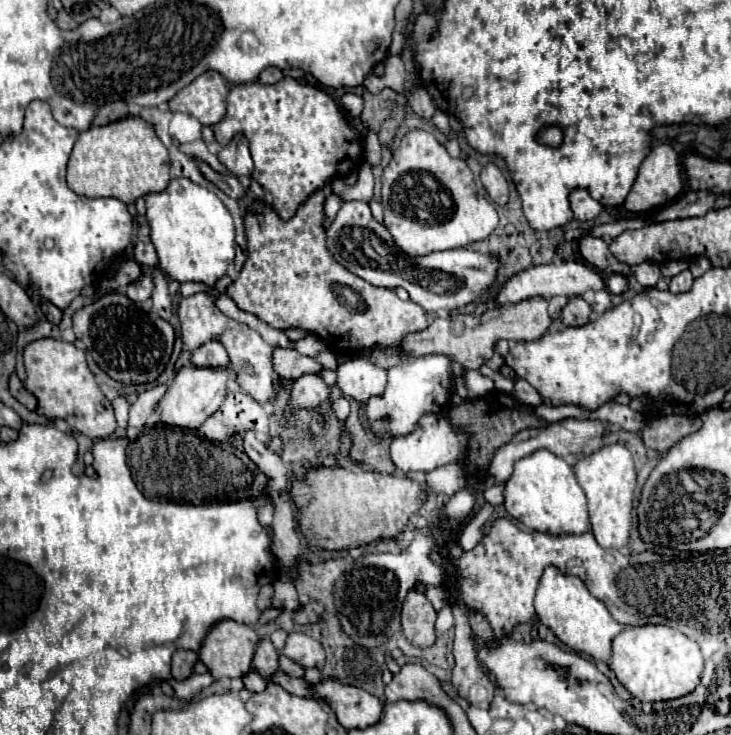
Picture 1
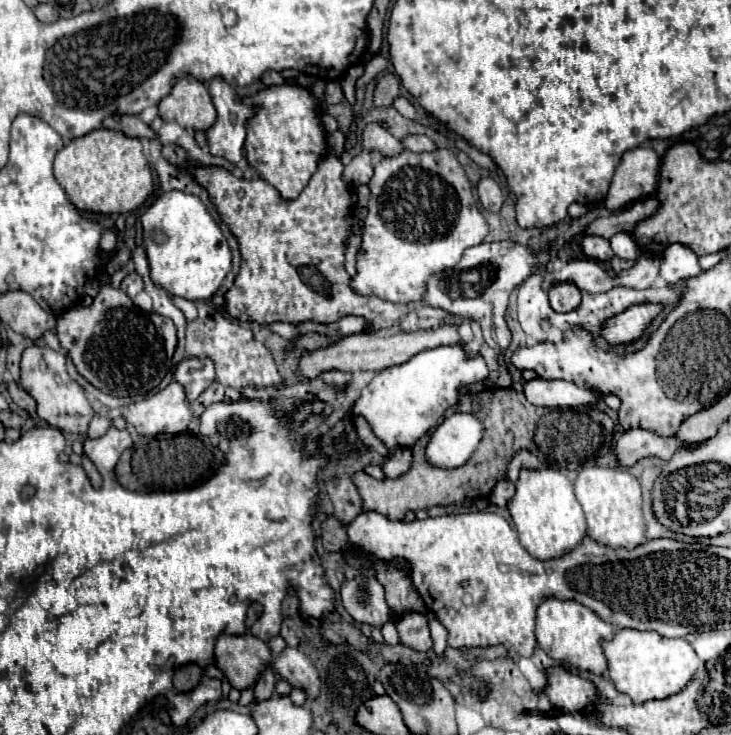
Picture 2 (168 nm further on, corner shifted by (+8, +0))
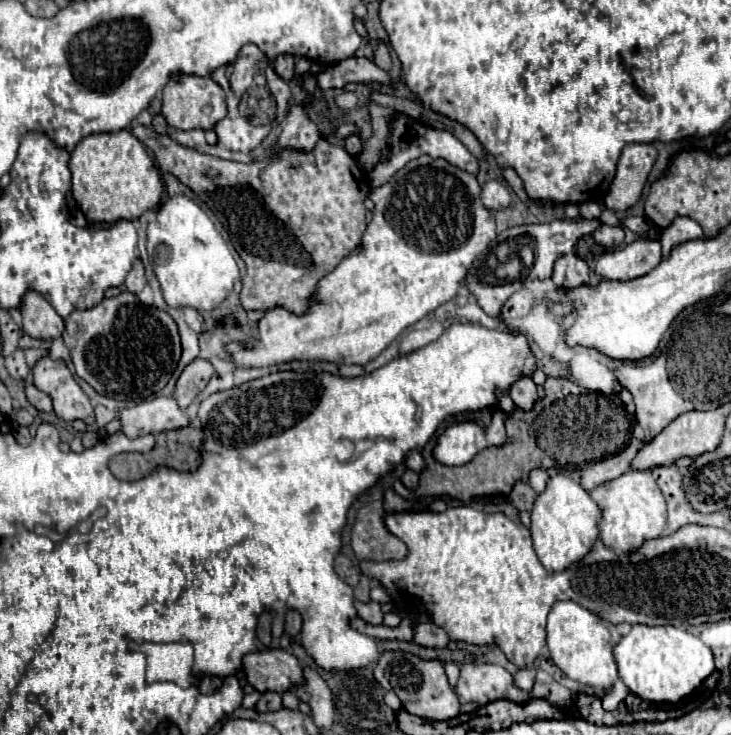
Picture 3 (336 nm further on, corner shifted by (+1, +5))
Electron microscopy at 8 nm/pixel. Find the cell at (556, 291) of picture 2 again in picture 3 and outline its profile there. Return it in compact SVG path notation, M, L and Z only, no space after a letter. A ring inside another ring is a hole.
M565 254L555 262L551 280L563 290L585 286L589 282L589 266L579 256Z

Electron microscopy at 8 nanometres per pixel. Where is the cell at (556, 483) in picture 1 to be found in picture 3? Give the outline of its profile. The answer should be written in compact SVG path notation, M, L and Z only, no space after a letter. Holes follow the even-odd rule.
M553 474L547 488L537 494L531 510L531 538L537 558L547 570L565 570L569 564L581 560L599 536L597 530L599 506L589 498L587 490L567 474Z

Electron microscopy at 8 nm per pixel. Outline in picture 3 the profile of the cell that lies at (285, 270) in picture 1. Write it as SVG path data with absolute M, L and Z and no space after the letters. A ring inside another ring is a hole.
M145 124L133 126L131 134L153 150L163 172L171 172L199 194L229 230L235 250L247 264L241 290L247 312L281 306L305 314L319 280L361 242L367 226L363 202L369 194L369 178L341 146L319 140L309 154L285 150L261 162L239 164L181 146Z

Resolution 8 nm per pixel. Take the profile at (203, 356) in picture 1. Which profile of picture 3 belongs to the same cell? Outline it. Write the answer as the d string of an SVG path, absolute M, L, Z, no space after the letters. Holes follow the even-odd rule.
M195 358L179 376L177 386L175 386L175 398L177 404L181 408L187 408L193 398L207 386L207 382L211 380L211 376L215 374L215 368L211 362L203 360L203 358Z

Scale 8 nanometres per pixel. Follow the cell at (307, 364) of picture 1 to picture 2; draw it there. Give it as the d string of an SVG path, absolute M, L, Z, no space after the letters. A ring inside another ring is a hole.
M444 325L444 327L438 327L436 331L426 329L426 331L416 331L416 333L383 329L376 333L366 333L366 335L352 335L352 337L344 337L342 341L326 347L326 349L304 353L300 357L300 375L306 379L314 379L322 371L328 371L328 369L338 369L338 371L346 371L346 373L356 373L356 371L366 371L366 369L380 371L390 365L406 363L410 357L414 357L420 351L434 349L440 345L456 345L458 341L460 341L458 329L454 325Z

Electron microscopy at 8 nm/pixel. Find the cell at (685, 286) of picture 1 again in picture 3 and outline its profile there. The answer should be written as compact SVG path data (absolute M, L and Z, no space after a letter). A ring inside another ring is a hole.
M675 218L673 224L661 236L663 258L669 258L675 246L689 242L689 240L701 240L701 238L703 238L703 230L697 222L693 222L691 218Z

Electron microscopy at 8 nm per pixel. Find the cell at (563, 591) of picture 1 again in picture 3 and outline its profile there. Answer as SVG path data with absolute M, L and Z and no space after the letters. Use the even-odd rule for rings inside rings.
M565 600L555 602L547 618L547 648L553 662L573 680L609 690L617 680L617 664L613 658L613 646L619 642L621 634L617 626L601 620L591 610L577 602Z

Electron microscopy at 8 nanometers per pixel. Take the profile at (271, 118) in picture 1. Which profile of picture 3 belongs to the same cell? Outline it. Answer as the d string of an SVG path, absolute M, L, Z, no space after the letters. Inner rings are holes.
M291 106L279 126L281 126L281 134L277 140L277 150L289 146L291 150L311 152L321 136L317 124L307 116L303 106Z

